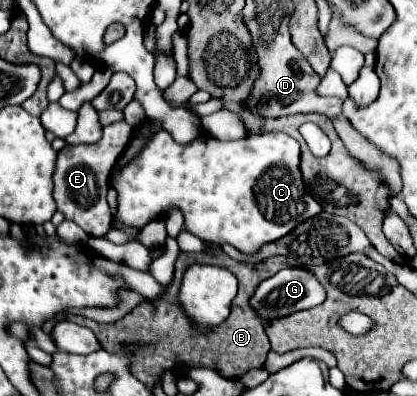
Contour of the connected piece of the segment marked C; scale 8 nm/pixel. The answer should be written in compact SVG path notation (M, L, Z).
M161 130L153 134L141 152L119 170L115 180L111 180L111 186L117 190L113 228L141 230L149 222L163 218L171 208L177 208L185 218L183 230L191 232L193 236L219 246L231 244L245 254L255 254L261 246L287 236L297 224L323 212L323 206L305 188L299 160L301 146L285 132L259 132L247 134L241 140L223 142L201 130L193 142L179 144L167 130Z

